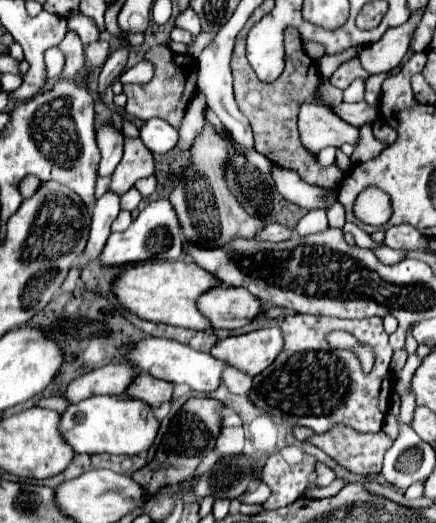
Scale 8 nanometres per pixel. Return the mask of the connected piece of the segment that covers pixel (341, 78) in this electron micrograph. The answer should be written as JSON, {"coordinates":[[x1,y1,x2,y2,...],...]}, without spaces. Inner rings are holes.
{"coordinates":[[357,58,345,62,337,72,333,72,333,76,329,78,333,86,337,86,339,90,345,90,355,78,363,78,367,80,371,75,368,72,365,72,359,64,357,64]]}

